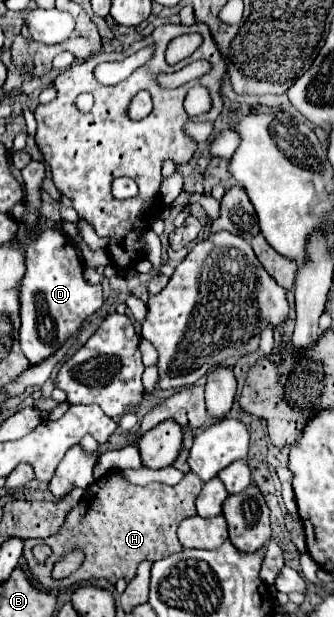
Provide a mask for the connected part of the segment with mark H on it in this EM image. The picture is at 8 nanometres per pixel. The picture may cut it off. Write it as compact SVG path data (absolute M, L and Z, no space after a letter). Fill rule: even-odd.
M113 470L107 476L95 480L85 490L81 504L67 514L63 528L55 536L49 536L45 540L25 542L23 554L27 558L27 564L45 588L61 588L95 578L107 578L111 582L125 578L129 582L133 580L137 564L141 560L155 562L183 550L177 538L177 528L181 520L197 514L195 500L201 492L201 486L203 482L193 472L187 472L177 486L167 486L159 482L147 486L135 486L135 484L127 484L127 480L123 480L123 474L119 470ZM43 542L51 546L53 554L45 562L37 562L33 556L33 546ZM71 548L81 548L85 552L83 566L73 576L67 576L63 580L51 578L55 560L65 552L69 552Z

